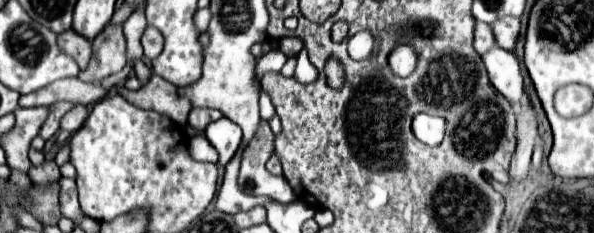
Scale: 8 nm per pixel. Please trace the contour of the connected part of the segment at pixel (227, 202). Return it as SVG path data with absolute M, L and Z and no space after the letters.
M236 154L230 164L226 166L224 182L216 198L216 208L226 214L238 214L240 210L250 210L258 204L266 204L266 198L248 196L238 188L238 170L240 170L240 154Z

